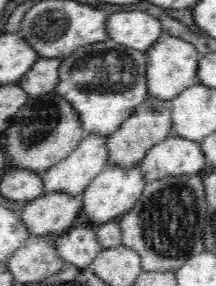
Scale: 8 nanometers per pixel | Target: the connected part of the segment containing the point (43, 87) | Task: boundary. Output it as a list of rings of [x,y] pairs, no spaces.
[[[40,57],[17,84],[29,96],[39,96],[55,91],[59,83],[60,65],[59,58]]]

